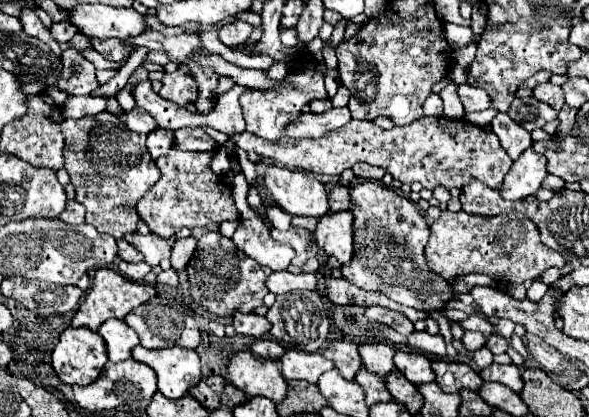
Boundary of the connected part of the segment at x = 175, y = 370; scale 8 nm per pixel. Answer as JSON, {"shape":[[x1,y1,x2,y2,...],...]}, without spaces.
{"shape":[[137,345,133,349,133,359,147,363,157,373,159,391,167,399,183,397,201,379,199,355,187,347,145,349]]}

